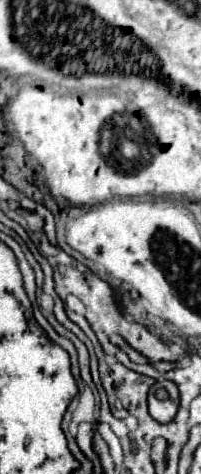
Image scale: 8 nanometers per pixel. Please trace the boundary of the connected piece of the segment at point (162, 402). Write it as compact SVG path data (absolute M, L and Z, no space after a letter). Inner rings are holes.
M157 381L149 391L149 413L159 423L169 423L179 409L179 391L171 381ZM167 393L167 395L159 395Z

